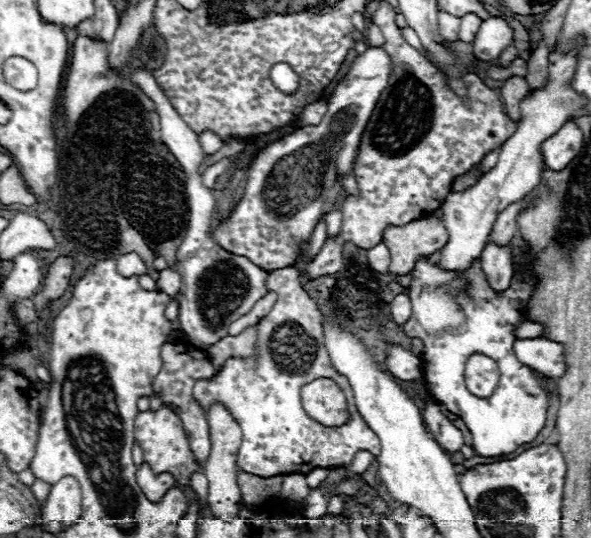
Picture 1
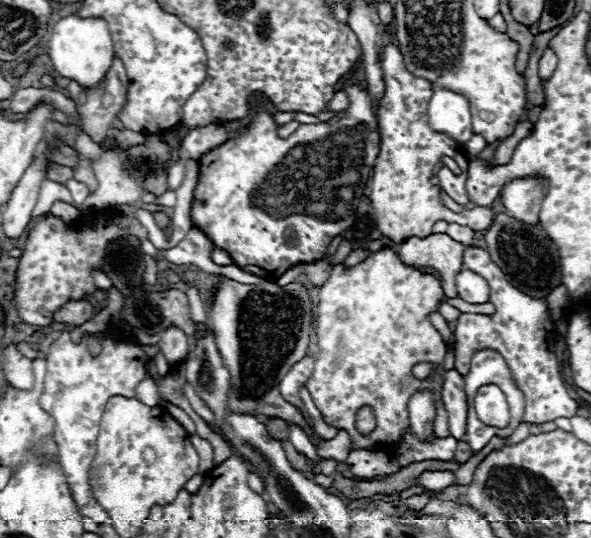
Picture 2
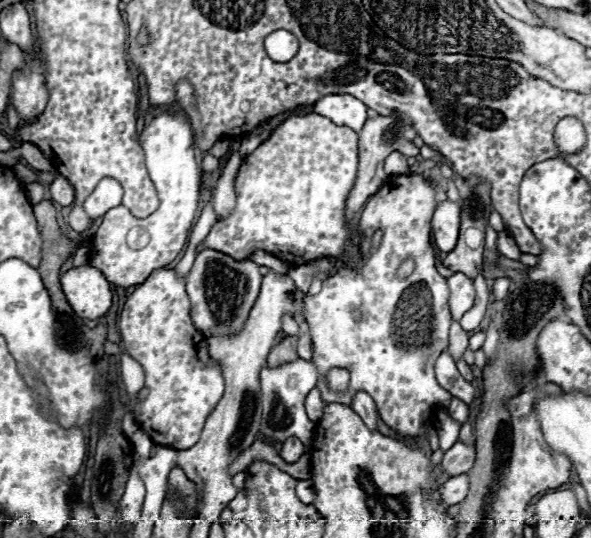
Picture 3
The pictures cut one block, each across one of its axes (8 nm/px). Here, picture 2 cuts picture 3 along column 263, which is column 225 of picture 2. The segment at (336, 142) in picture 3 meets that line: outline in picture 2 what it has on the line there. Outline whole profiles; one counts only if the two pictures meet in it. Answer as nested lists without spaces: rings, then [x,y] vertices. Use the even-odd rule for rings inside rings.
[[[346,84],[344,90],[348,90],[352,100],[350,110],[340,112],[324,124],[302,124],[288,138],[278,138],[278,124],[274,124],[270,114],[264,110],[262,100],[258,100],[252,120],[254,128],[200,158],[200,178],[194,188],[192,220],[196,228],[202,230],[218,248],[224,248],[234,264],[244,272],[276,280],[294,264],[322,258],[330,240],[354,224],[356,206],[364,196],[366,182],[380,152],[380,136],[374,114],[376,110],[370,108],[370,94],[360,84]]]

